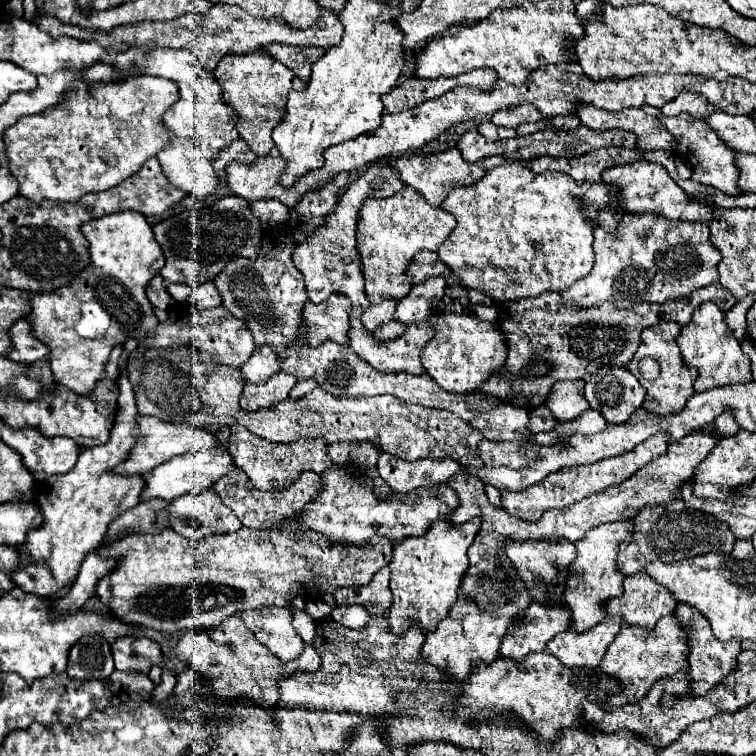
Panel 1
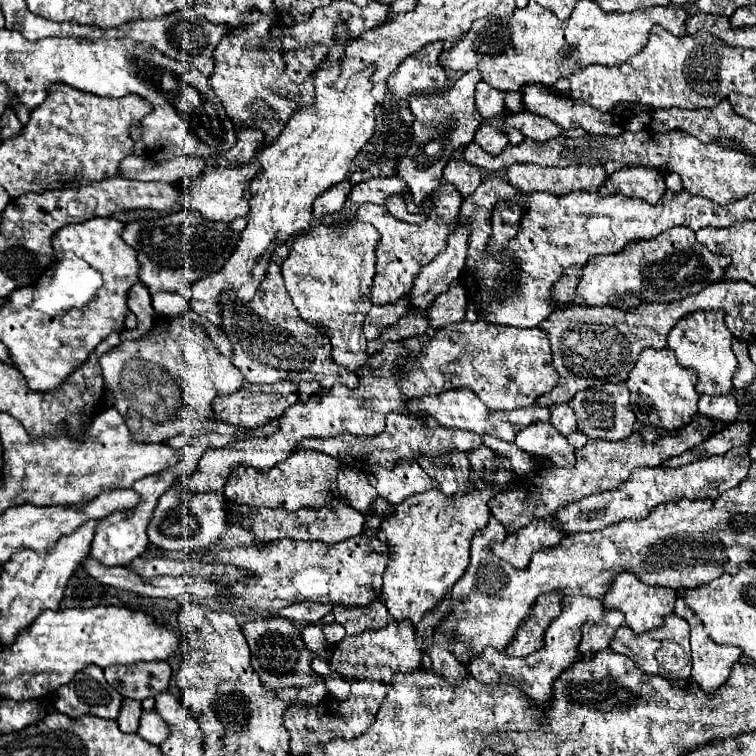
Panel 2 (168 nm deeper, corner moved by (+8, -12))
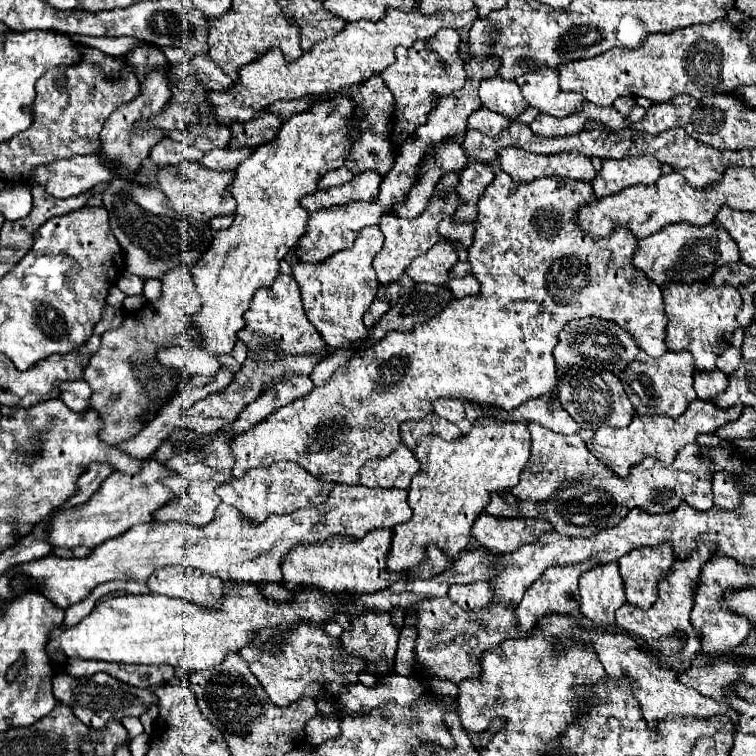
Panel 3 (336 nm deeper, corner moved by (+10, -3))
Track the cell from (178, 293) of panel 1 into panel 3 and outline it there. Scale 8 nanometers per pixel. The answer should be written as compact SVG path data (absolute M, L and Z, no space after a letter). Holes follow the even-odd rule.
M147 279L143 285L143 295L147 301L155 301L161 297L161 281L159 279Z

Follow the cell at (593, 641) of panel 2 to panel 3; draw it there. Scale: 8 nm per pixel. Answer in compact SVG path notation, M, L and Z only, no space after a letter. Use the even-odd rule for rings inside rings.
M617 561L587 571L579 579L581 613L595 625L613 625L615 611L627 601Z

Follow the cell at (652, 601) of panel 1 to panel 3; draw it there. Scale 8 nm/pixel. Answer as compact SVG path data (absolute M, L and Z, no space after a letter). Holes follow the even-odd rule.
M673 545L637 547L619 559L627 601L645 609L657 599L657 579L673 565Z

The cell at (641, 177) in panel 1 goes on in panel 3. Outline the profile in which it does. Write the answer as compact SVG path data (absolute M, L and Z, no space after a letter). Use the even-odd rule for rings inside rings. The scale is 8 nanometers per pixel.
M653 157L605 159L603 169L597 173L591 187L597 197L607 197L633 185L653 185L659 175L661 163Z

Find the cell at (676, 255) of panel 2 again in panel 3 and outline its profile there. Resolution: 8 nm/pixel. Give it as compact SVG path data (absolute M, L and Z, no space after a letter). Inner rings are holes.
M675 223L671 227L663 227L651 237L639 239L639 251L633 257L633 265L645 271L645 275L659 287L663 287L669 277L687 283L709 279L717 267L723 267L725 263L733 263L739 259L741 255L737 251L737 243L729 239L729 233L723 227L717 227L715 223L703 227L691 223Z

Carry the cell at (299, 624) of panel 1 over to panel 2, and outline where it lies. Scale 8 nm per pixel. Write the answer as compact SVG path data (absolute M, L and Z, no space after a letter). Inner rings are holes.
M313 654L313 658L311 658L311 668L313 668L317 674L321 674L323 678L337 678L337 676L339 676L337 672L331 672L331 670L329 670L327 660L321 658L319 654Z

